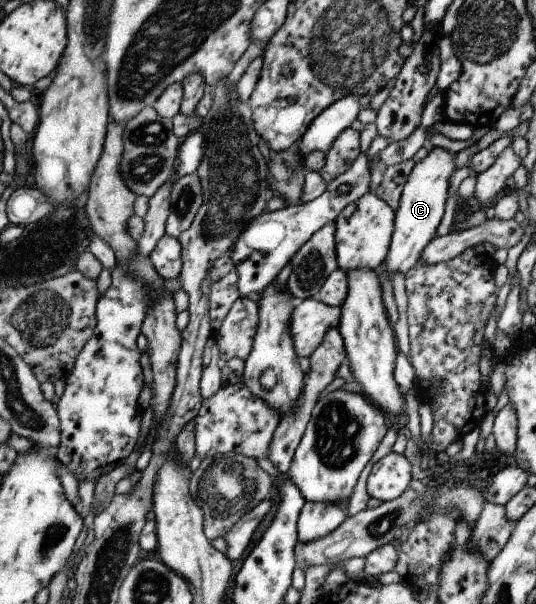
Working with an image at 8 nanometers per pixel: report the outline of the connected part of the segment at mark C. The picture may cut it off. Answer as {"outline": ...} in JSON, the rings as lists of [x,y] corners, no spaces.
{"outline":[[[431,146],[426,157],[414,164],[401,193],[398,209],[395,211],[395,228],[389,252],[385,257],[384,269],[390,277],[396,271],[406,273],[418,265],[422,250],[434,239],[436,228],[442,221],[444,207],[449,195],[448,183],[450,176],[456,168],[456,154],[450,153],[448,149]]]}

